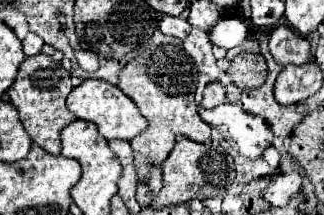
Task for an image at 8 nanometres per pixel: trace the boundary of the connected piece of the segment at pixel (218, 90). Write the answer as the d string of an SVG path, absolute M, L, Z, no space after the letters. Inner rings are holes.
M219 82L209 84L209 86L205 88L205 92L203 92L203 102L201 102L201 106L205 106L205 108L215 108L215 106L219 106L219 104L223 104L223 102L225 102L225 88L223 88Z

